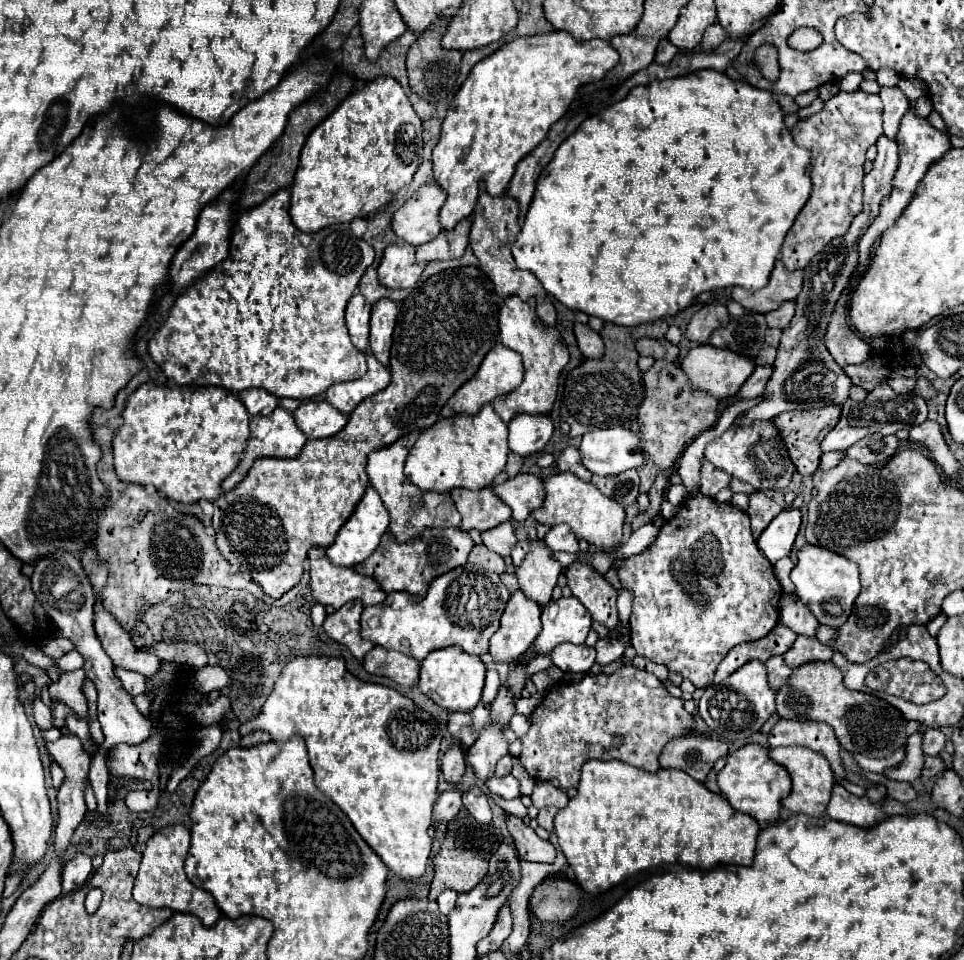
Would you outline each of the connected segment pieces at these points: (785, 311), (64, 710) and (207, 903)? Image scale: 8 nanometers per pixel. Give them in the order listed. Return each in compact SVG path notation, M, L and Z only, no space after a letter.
M786 301L778 309L766 313L766 323L768 323L768 327L786 329L786 325L792 321L792 315L794 315L794 301Z
M54 703L54 709L52 709L52 717L54 717L54 727L64 727L66 725L66 715L70 715L72 709L62 705L62 703Z
M168 825L154 833L146 841L146 849L142 853L140 871L134 883L134 899L140 905L148 907L168 907L172 911L190 913L204 921L204 925L214 925L220 919L220 909L214 903L214 897L208 891L196 889L188 877L184 875L184 859L190 847L190 829L184 825Z

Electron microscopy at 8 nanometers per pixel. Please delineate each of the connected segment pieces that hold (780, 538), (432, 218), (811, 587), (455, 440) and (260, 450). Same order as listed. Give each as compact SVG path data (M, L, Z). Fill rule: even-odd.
M786 509L778 517L774 517L772 523L762 531L758 547L770 563L776 563L778 559L790 555L798 529L800 529L800 511Z
M436 183L422 185L392 217L392 231L408 245L424 245L440 231L438 211L446 195Z
M806 543L798 553L798 563L792 569L792 583L796 585L796 593L800 601L812 611L820 625L840 627L848 615L852 613L854 599L860 593L860 579L858 579L858 565L850 559L828 551L824 547L816 547ZM828 605L828 607L826 607Z
M484 405L478 415L454 415L450 419L440 419L430 429L422 431L414 447L410 449L404 465L406 477L422 491L452 491L456 487L464 489L484 489L492 479L504 469L508 459L508 427L496 415L492 405Z
M278 407L278 409L276 409L272 415L268 415L268 417L260 417L260 415L252 417L252 421L250 421L250 439L248 439L248 445L246 445L246 449L244 449L244 457L242 457L240 465L226 477L226 481L222 483L222 489L224 489L224 491L234 489L234 487L246 477L246 473L250 471L252 463L254 463L258 457L296 457L296 455L302 451L304 443L306 443L306 437L304 437L304 433L296 427L292 413L284 411L282 407Z

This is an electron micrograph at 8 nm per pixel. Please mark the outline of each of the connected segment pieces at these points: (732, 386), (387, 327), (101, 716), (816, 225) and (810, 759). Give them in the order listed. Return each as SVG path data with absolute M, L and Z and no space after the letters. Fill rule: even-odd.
M698 345L688 351L688 355L684 357L680 367L682 367L684 375L688 377L690 387L694 391L708 393L716 401L722 401L722 399L730 397L732 393L736 393L742 387L742 383L750 377L750 373L754 371L754 361L746 359L746 357L738 357L736 353L718 349L714 345Z
M380 299L372 309L370 351L382 365L390 363L390 347L392 347L396 315L398 315L398 309L390 299Z
M52 553L50 557L40 557L34 563L34 573L30 577L32 591L36 593L36 599L46 609L48 617L54 623L54 635L64 637L74 643L74 649L84 657L84 673L86 677L96 685L98 689L98 721L104 731L104 745L138 745L150 737L152 721L146 719L136 705L132 703L132 697L122 689L120 679L114 673L114 663L104 653L100 639L94 631L94 591L90 581L84 575L84 569L80 561L72 553Z
M864 91L854 93L838 93L830 101L826 101L824 109L816 115L810 115L806 119L800 119L796 127L792 129L792 137L796 145L806 147L812 151L812 193L802 211L798 213L790 233L784 239L780 261L788 271L804 269L810 259L824 249L826 243L830 243L834 237L842 237L842 233L848 231L852 219L862 211L862 177L864 177L864 161L866 151L870 145L876 143L876 139L882 135L882 101L878 95L870 95Z
M774 747L770 749L770 757L774 757L776 763L784 765L792 777L792 791L788 797L782 799L782 805L790 809L792 813L804 813L810 817L822 817L826 815L826 805L830 803L832 789L836 785L834 773L830 769L830 763L820 753L806 749L806 747Z

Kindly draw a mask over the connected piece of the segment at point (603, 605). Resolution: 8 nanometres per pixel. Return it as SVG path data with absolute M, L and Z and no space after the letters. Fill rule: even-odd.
M574 561L566 569L566 577L572 595L582 601L592 621L598 621L608 629L616 629L620 625L616 609L618 593L600 573L596 573L588 563Z

